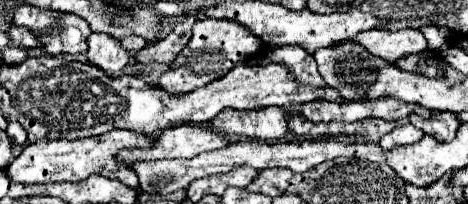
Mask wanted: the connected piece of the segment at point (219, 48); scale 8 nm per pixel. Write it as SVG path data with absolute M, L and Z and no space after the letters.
M198 20L194 24L194 34L190 42L184 46L180 56L172 60L166 72L160 74L158 78L158 88L168 92L168 94L182 94L182 92L192 92L212 80L218 80L226 72L230 72L236 64L244 62L248 56L256 54L260 50L260 40L248 28L242 24L230 22L230 20Z

